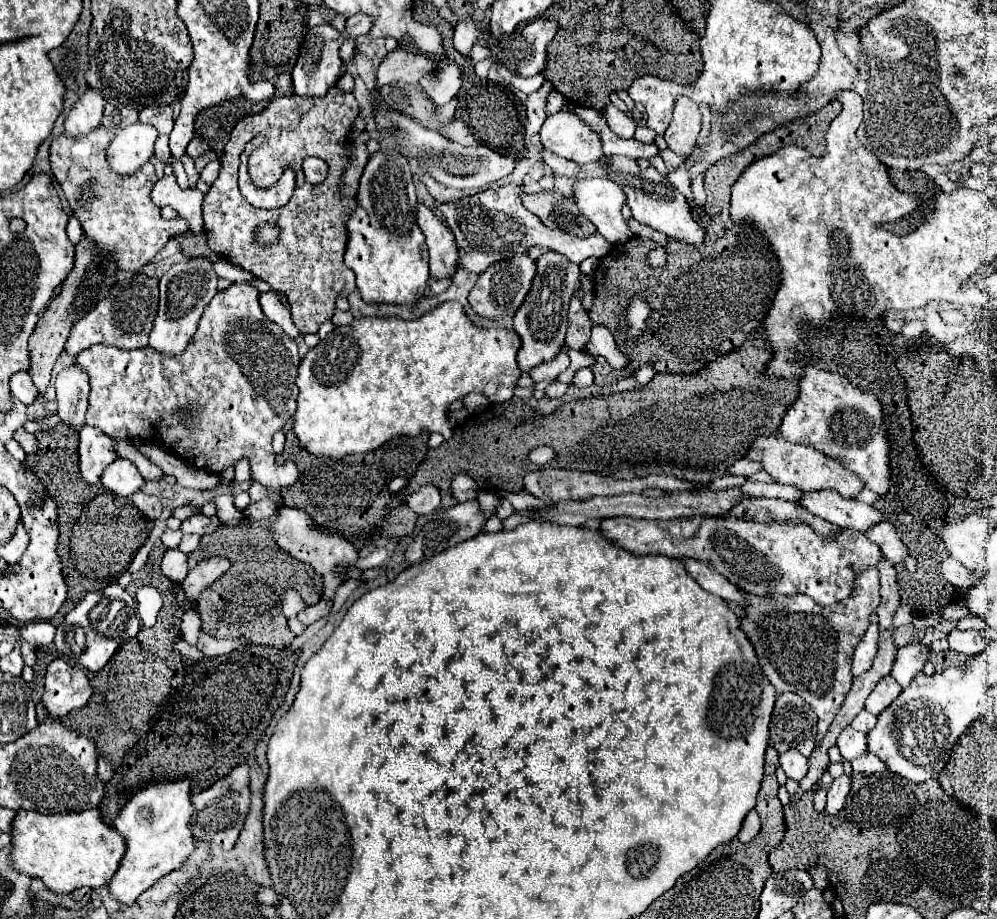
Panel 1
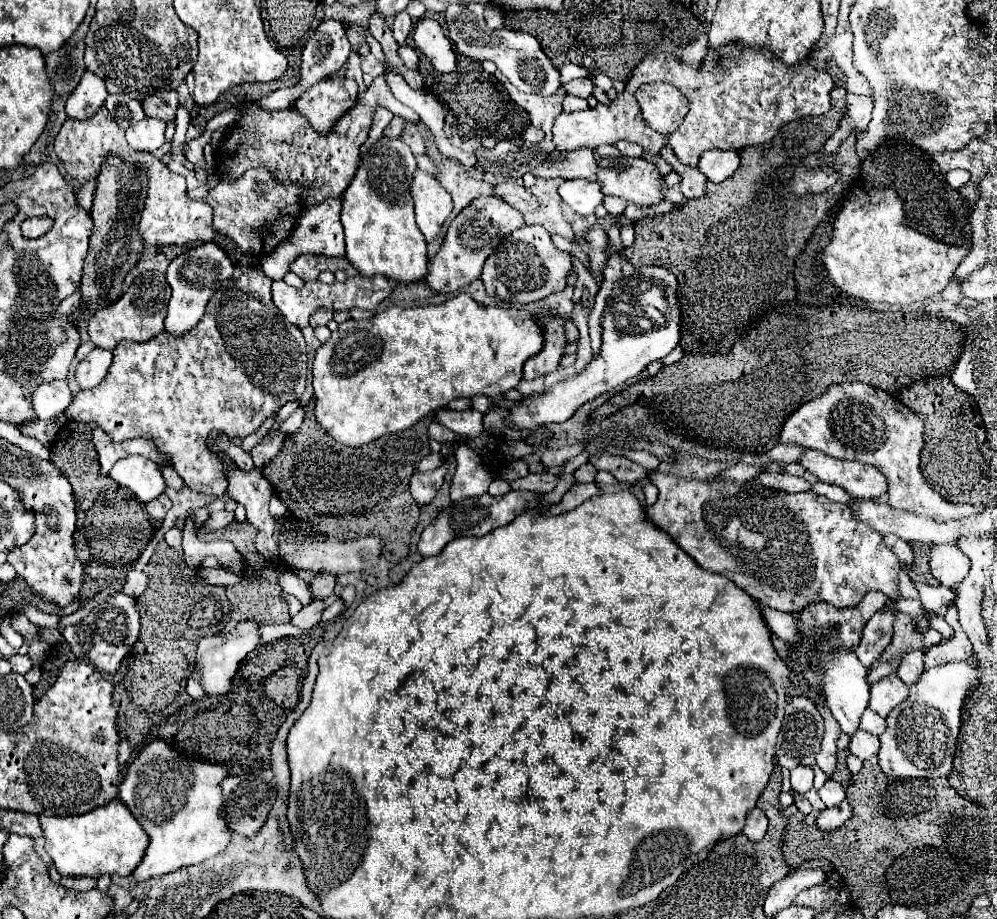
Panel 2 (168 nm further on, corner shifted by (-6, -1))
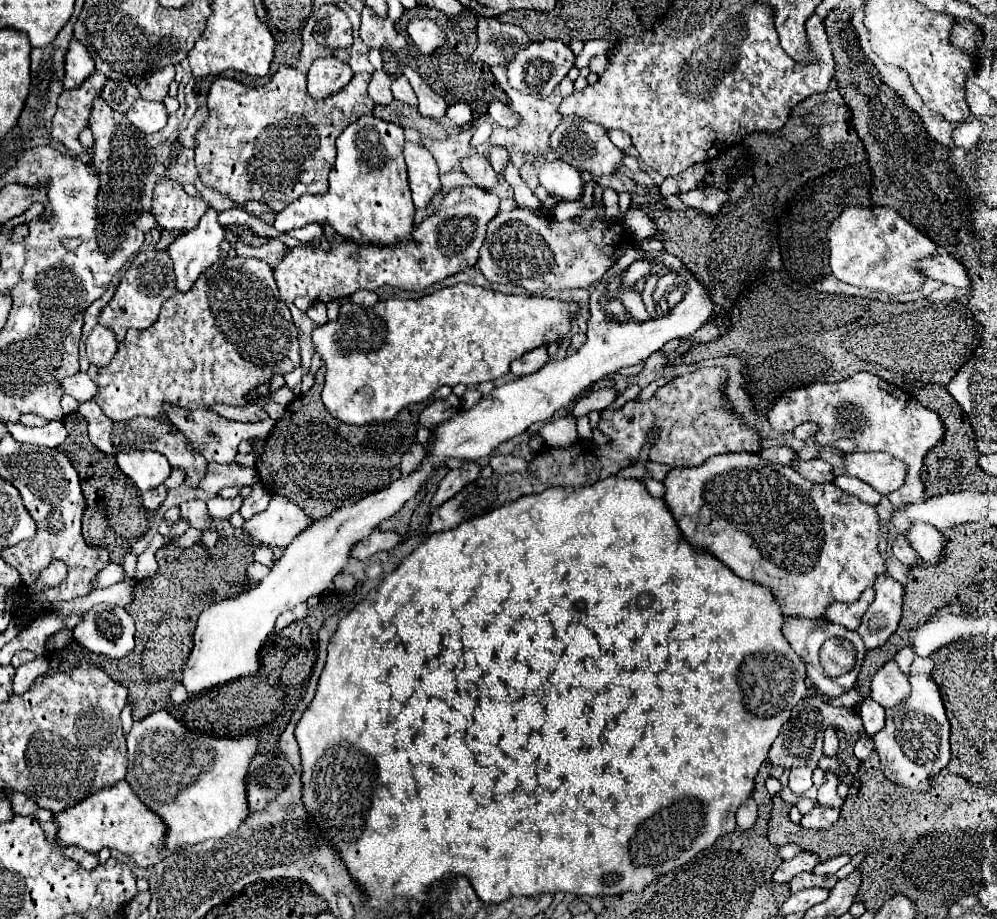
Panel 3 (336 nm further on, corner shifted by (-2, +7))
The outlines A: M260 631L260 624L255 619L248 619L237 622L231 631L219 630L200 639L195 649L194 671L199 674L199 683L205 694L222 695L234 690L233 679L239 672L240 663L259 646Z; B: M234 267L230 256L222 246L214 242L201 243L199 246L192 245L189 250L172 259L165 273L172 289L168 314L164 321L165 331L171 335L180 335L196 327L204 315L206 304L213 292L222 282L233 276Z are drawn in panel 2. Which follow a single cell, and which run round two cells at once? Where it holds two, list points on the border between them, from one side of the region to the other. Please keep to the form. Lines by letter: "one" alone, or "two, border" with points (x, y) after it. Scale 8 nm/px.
A: one
B: one

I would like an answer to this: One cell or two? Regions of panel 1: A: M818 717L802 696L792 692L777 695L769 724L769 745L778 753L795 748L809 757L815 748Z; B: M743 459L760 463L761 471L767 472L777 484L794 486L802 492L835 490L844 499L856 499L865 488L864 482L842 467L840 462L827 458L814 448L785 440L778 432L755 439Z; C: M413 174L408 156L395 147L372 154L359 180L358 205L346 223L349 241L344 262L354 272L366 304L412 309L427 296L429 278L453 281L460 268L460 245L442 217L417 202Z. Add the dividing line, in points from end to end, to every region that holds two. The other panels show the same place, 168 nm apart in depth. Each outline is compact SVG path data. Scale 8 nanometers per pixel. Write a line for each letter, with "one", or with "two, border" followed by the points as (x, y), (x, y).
A: one
B: one
C: two, border (417, 202), (416, 220), (423, 234), (428, 252), (428, 269), (431, 278)

